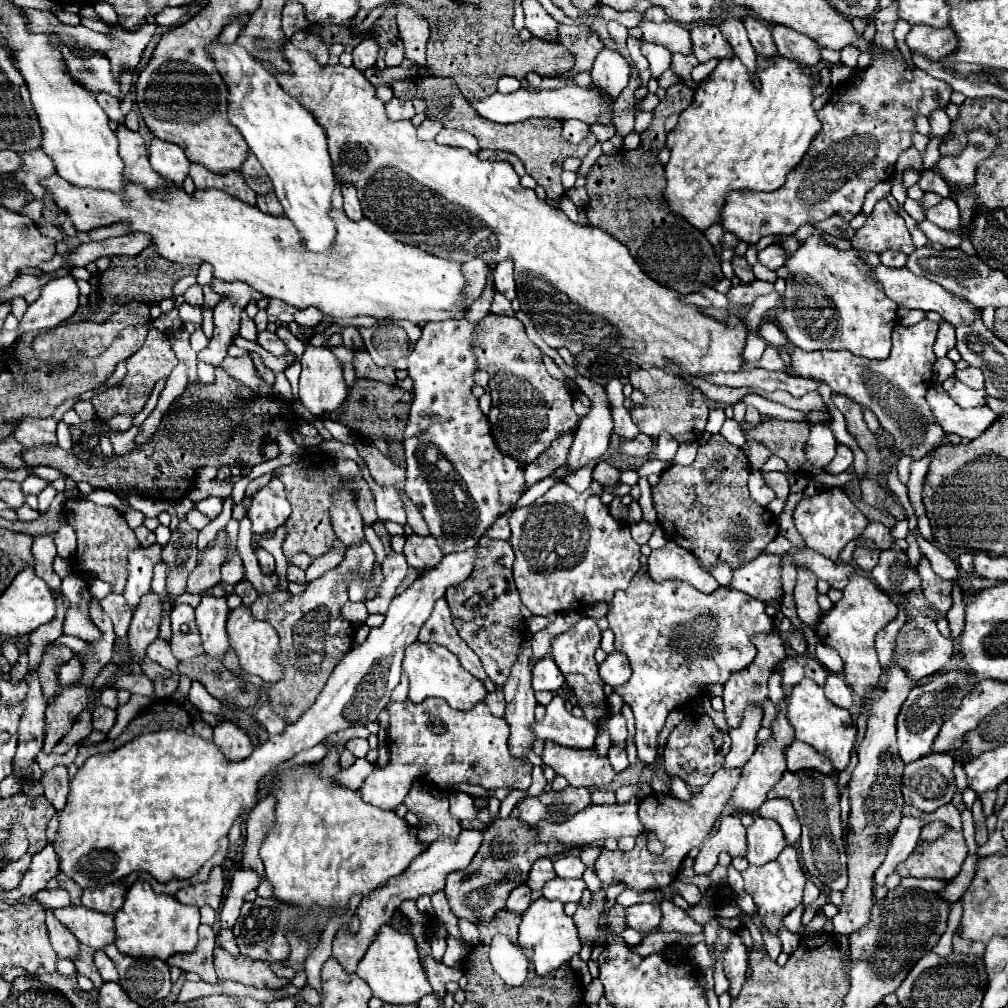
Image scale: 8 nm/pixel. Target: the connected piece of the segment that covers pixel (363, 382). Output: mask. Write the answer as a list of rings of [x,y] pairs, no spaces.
[[[356,379],[356,383],[350,387],[348,397],[340,405],[340,409],[336,409],[334,413],[324,413],[322,419],[342,421],[348,429],[358,433],[358,437],[364,441],[372,441],[374,437],[380,437],[384,441],[388,439],[402,441],[406,421],[408,421],[408,411],[412,405],[410,399],[412,399],[412,393],[402,391],[396,385],[386,385],[386,383],[370,381],[370,379]]]

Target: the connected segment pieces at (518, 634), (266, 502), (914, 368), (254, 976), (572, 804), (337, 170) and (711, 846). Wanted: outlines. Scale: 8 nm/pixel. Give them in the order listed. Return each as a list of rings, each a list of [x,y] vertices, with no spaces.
[[[482,541],[480,557],[476,559],[476,567],[472,575],[458,587],[450,587],[446,591],[446,601],[452,611],[454,627],[466,645],[480,657],[486,675],[502,685],[510,677],[510,669],[518,659],[520,647],[526,637],[524,617],[520,613],[522,601],[520,593],[514,585],[512,575],[514,551],[508,541]]]
[[[272,479],[268,487],[254,493],[252,505],[248,509],[248,519],[252,521],[252,531],[256,535],[276,531],[276,527],[284,525],[288,517],[290,503],[286,499],[286,491],[280,479]]]
[[[922,319],[916,325],[896,325],[892,331],[892,351],[888,359],[874,361],[856,357],[850,351],[810,351],[792,349],[792,359],[786,365],[786,373],[812,377],[830,385],[834,393],[842,393],[862,407],[874,411],[882,427],[894,437],[896,447],[914,459],[922,459],[928,451],[944,443],[944,431],[934,423],[930,407],[924,399],[926,389],[932,385],[932,365],[934,365],[934,339],[938,325]]]
[[[222,947],[214,949],[214,969],[218,979],[230,979],[242,985],[252,985],[258,989],[278,989],[288,985],[288,979],[280,979],[272,973],[266,961],[254,961],[242,955],[230,955]]]
[[[566,787],[564,791],[548,791],[536,797],[524,797],[516,803],[518,819],[534,825],[538,821],[562,823],[574,813],[590,805],[590,791],[580,787]]]
[[[286,41],[284,43],[284,57],[288,61],[288,65],[292,67],[290,73],[282,73],[278,71],[274,65],[270,65],[270,61],[262,61],[262,65],[266,65],[266,69],[270,69],[278,83],[282,85],[282,89],[286,93],[290,93],[294,99],[298,99],[314,117],[316,121],[326,129],[326,135],[328,135],[328,151],[330,151],[330,157],[332,157],[332,167],[334,167],[334,175],[336,175],[336,181],[340,181],[342,185],[354,185],[356,191],[358,191],[358,197],[362,197],[360,205],[366,205],[366,193],[370,193],[370,221],[376,223],[378,227],[382,227],[384,231],[388,231],[394,239],[406,243],[406,245],[416,245],[420,247],[422,251],[428,251],[428,253],[434,253],[438,257],[446,257],[446,259],[456,259],[456,261],[470,261],[474,257],[480,257],[482,261],[490,263],[498,263],[498,261],[504,261],[504,259],[514,259],[516,263],[516,283],[524,283],[524,285],[518,285],[518,299],[520,299],[520,305],[522,305],[522,311],[530,317],[534,329],[538,331],[538,335],[544,339],[544,343],[552,349],[560,349],[560,347],[566,347],[570,353],[574,355],[580,355],[584,349],[602,349],[602,351],[608,351],[608,353],[614,353],[614,355],[622,355],[626,361],[630,363],[636,363],[640,365],[642,369],[648,369],[648,367],[664,367],[666,361],[676,361],[680,367],[682,367],[682,373],[680,377],[688,379],[694,387],[698,387],[708,399],[716,401],[716,403],[722,403],[722,405],[734,405],[738,401],[742,401],[742,397],[746,393],[758,393],[770,401],[778,401],[790,409],[798,409],[802,413],[810,413],[810,411],[818,411],[818,409],[826,409],[824,407],[824,401],[818,393],[806,393],[804,397],[800,399],[794,399],[790,393],[784,393],[784,391],[776,391],[776,393],[760,393],[760,391],[754,391],[754,389],[730,389],[730,387],[716,387],[716,385],[710,385],[702,379],[690,379],[692,375],[696,373],[716,373],[716,371],[740,371],[740,365],[742,365],[742,349],[746,345],[746,327],[740,319],[736,317],[730,317],[726,323],[718,323],[714,319],[710,319],[708,315],[700,313],[698,307],[694,305],[686,305],[680,301],[680,295],[672,289],[666,289],[662,285],[658,285],[656,281],[652,281],[648,275],[642,273],[642,269],[638,267],[638,263],[630,257],[626,245],[622,245],[618,239],[614,239],[612,235],[604,233],[602,229],[596,229],[592,225],[576,225],[572,223],[560,209],[554,209],[552,205],[548,205],[546,201],[538,199],[536,193],[532,189],[524,189],[520,185],[520,177],[516,175],[516,171],[506,163],[506,161],[480,161],[476,155],[472,153],[466,153],[466,149],[458,149],[458,147],[448,147],[448,145],[438,145],[436,141],[422,141],[418,139],[416,135],[416,127],[410,123],[410,121],[390,121],[386,117],[386,105],[376,97],[376,87],[358,71],[352,67],[344,67],[344,65],[320,65],[316,55],[310,55],[308,51],[304,49],[298,49],[292,45],[292,41]]]
[[[726,815],[720,819],[720,827],[712,833],[700,847],[700,853],[694,859],[694,871],[710,873],[718,863],[718,855],[726,851],[732,857],[746,855],[746,829],[740,823],[738,815]]]

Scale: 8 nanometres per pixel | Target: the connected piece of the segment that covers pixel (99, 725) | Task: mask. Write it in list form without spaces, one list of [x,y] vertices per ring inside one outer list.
[[[96,707],[92,711],[92,725],[96,731],[102,731],[102,733],[108,733],[112,729],[116,721],[116,711],[114,709],[106,709],[106,707]]]

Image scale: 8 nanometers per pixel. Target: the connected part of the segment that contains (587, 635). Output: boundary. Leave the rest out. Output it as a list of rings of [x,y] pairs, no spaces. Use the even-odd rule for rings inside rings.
[[[584,617],[566,633],[560,633],[552,639],[552,657],[558,669],[564,673],[566,683],[574,689],[577,705],[582,707],[584,716],[590,721],[598,721],[608,715],[608,705],[604,697],[604,681],[598,675],[598,663],[594,659],[594,651],[600,647],[600,629],[594,619]]]

